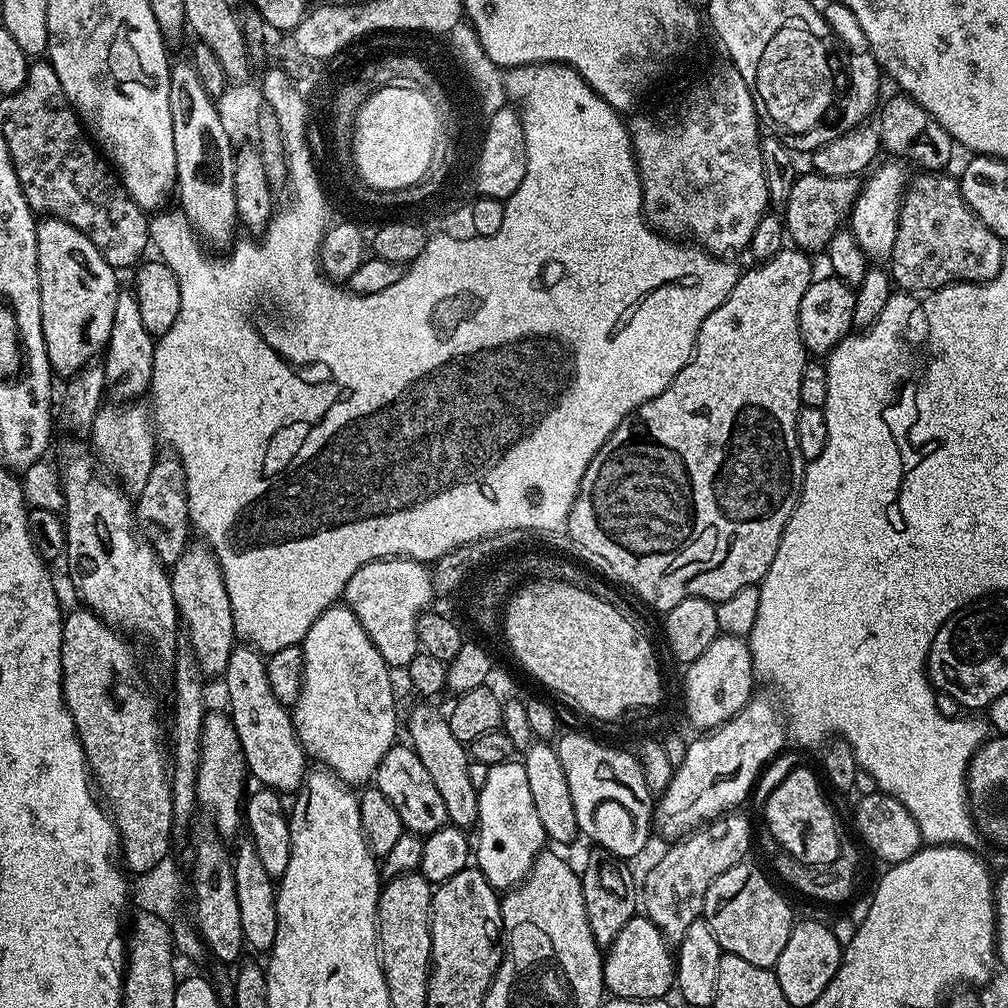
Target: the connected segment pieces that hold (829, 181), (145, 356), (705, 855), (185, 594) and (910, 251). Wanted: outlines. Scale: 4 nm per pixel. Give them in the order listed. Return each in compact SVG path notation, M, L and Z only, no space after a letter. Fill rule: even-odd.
M814 171L798 176L790 192L789 205L782 215L787 239L809 254L823 253L830 238L834 238L836 231L849 219L860 185L861 181L855 176L830 178Z
M122 290L118 294L118 302L114 302L114 326L110 330L108 347L102 356L104 379L117 401L132 402L140 395L147 393L152 387L154 374L154 350L156 340L146 330L142 322L142 310L138 310L138 298L135 291Z
M733 810L725 815L711 820L709 824L703 824L695 832L688 833L687 836L677 839L673 848L668 848L660 856L660 861L649 870L642 880L642 912L658 926L658 930L663 934L669 945L679 946L682 937L686 935L686 930L690 922L701 919L704 914L704 903L706 902L706 890L714 886L714 878L718 874L726 874L730 866L745 863L748 851L752 848L752 824L743 816L743 811Z
M200 542L189 543L188 549L178 558L176 564L171 565L172 589L174 590L174 602L179 619L188 627L187 643L191 645L192 652L196 656L197 666L205 677L223 677L226 666L230 662L230 654L238 643L236 627L234 626L234 614L230 604L230 594L226 592L226 582L212 549Z
M920 174L908 185L900 208L898 238L890 261L890 275L897 289L909 294L927 294L948 284L985 284L1002 270L1005 241L984 225L970 210L955 175Z

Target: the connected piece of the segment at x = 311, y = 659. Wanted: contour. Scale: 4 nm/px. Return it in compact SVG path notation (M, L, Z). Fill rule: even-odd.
M337 602L324 611L310 626L302 641L304 649L304 681L300 697L291 709L292 721L305 753L313 761L321 760L323 767L339 776L349 786L363 785L375 777L382 758L397 743L396 692L392 689L392 676L388 663L370 642L370 634L351 608Z

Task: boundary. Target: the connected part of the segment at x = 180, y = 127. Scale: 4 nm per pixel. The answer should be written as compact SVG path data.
M185 58L177 64L175 61L171 70L170 122L174 126L175 191L178 200L180 196L178 208L205 245L227 249L238 236L234 202L234 141L227 136L219 118L217 101L206 92L192 60Z

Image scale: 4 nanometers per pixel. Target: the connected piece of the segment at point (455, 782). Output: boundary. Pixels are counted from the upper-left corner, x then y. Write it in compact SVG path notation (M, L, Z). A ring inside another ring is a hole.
M420 702L416 709L408 716L408 736L410 747L422 758L422 766L430 778L434 778L434 786L438 786L438 794L442 794L442 802L446 805L446 814L449 821L456 827L465 830L471 829L478 818L478 789L474 782L470 782L469 749L458 738L454 738L454 730L450 730L445 713L431 708L431 703Z

